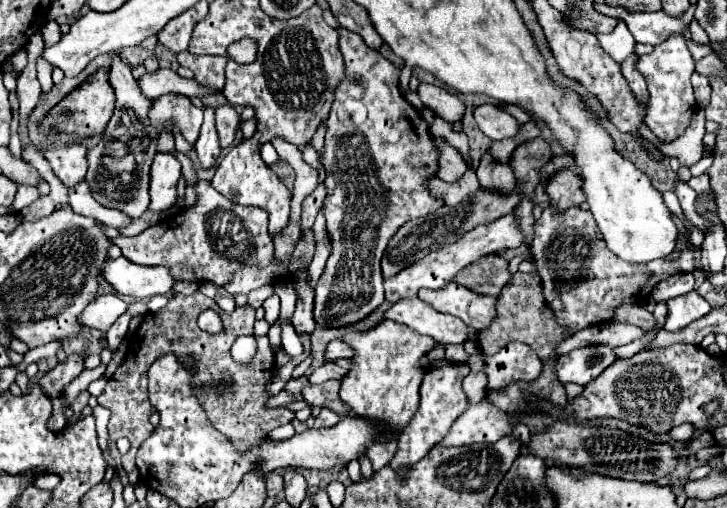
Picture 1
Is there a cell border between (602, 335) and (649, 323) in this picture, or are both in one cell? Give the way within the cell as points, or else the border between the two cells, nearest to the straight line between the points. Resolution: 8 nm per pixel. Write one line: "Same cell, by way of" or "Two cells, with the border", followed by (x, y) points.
Two cells, with the border (612, 319), (620, 323), (640, 327), (641, 330), (645, 331), (645, 333)

